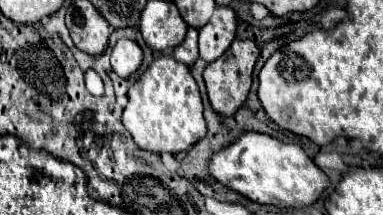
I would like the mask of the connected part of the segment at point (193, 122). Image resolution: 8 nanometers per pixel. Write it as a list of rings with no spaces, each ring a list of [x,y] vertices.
[[[160,55],[128,89],[128,105],[122,115],[124,127],[140,149],[154,153],[186,151],[206,133],[202,115],[202,99],[190,67],[176,61],[172,55]]]

